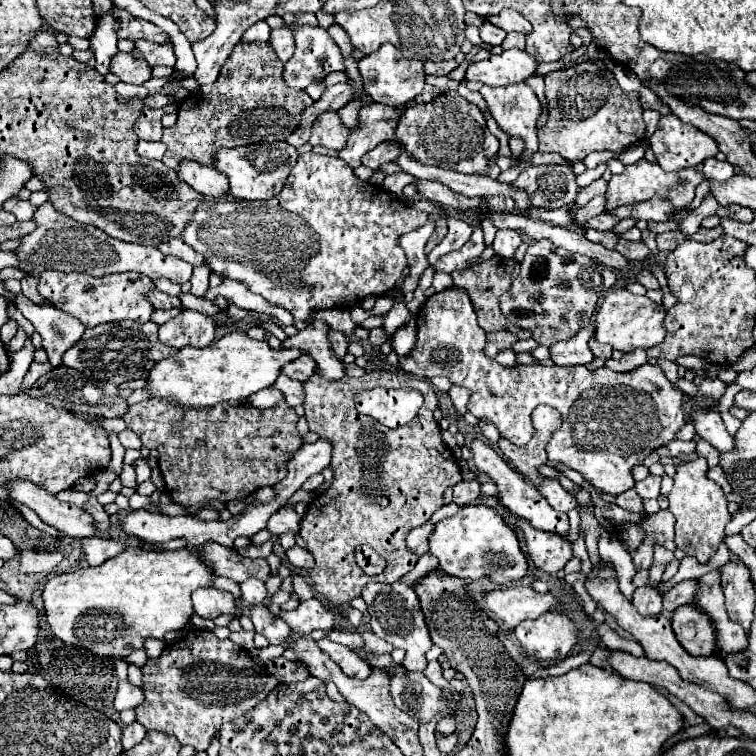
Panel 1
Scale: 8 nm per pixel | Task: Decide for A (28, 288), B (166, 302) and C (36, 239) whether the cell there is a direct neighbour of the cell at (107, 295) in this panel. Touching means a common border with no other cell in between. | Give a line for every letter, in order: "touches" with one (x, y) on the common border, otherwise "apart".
A: touches (39, 292)
B: touches (149, 300)
C: touches (98, 276)

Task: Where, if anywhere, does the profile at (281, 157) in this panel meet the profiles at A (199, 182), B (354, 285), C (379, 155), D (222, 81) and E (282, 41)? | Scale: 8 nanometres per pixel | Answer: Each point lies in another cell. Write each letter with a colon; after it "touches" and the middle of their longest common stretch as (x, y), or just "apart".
A: touches (227, 178)
B: touches (273, 196)
C: apart
D: touches (244, 145)
E: apart

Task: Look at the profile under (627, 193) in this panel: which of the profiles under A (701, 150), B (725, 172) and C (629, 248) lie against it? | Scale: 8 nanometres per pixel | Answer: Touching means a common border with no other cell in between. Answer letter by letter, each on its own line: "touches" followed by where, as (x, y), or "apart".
A: touches (674, 171)
B: touches (701, 171)
C: apart

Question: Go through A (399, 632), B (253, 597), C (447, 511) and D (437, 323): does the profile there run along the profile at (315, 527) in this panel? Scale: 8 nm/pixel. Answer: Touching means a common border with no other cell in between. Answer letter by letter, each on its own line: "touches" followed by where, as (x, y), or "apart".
A: touches (369, 582)
B: apart
C: touches (434, 512)
D: touches (413, 375)

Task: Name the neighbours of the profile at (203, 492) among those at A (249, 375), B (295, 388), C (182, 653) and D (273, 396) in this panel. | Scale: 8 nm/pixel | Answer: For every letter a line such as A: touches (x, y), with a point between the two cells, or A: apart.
A: touches (189, 406)
B: touches (288, 403)
C: apart
D: touches (263, 408)

